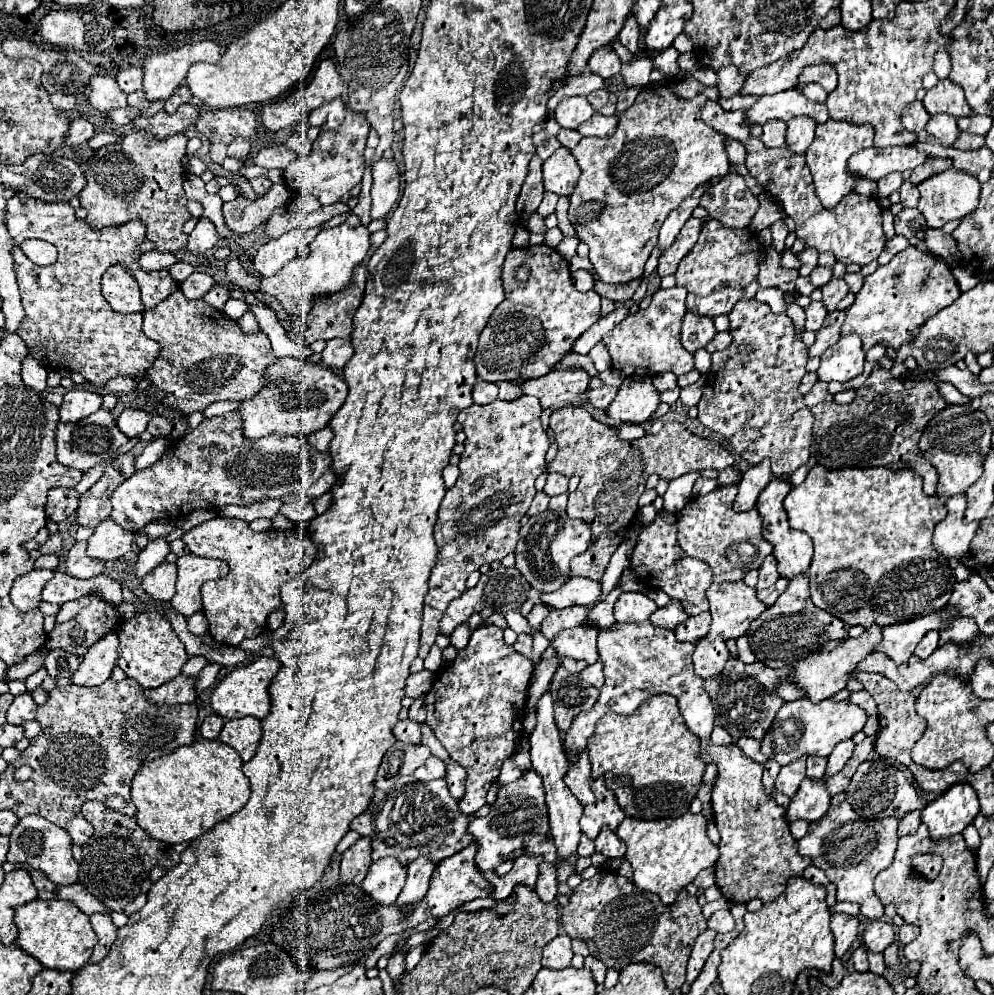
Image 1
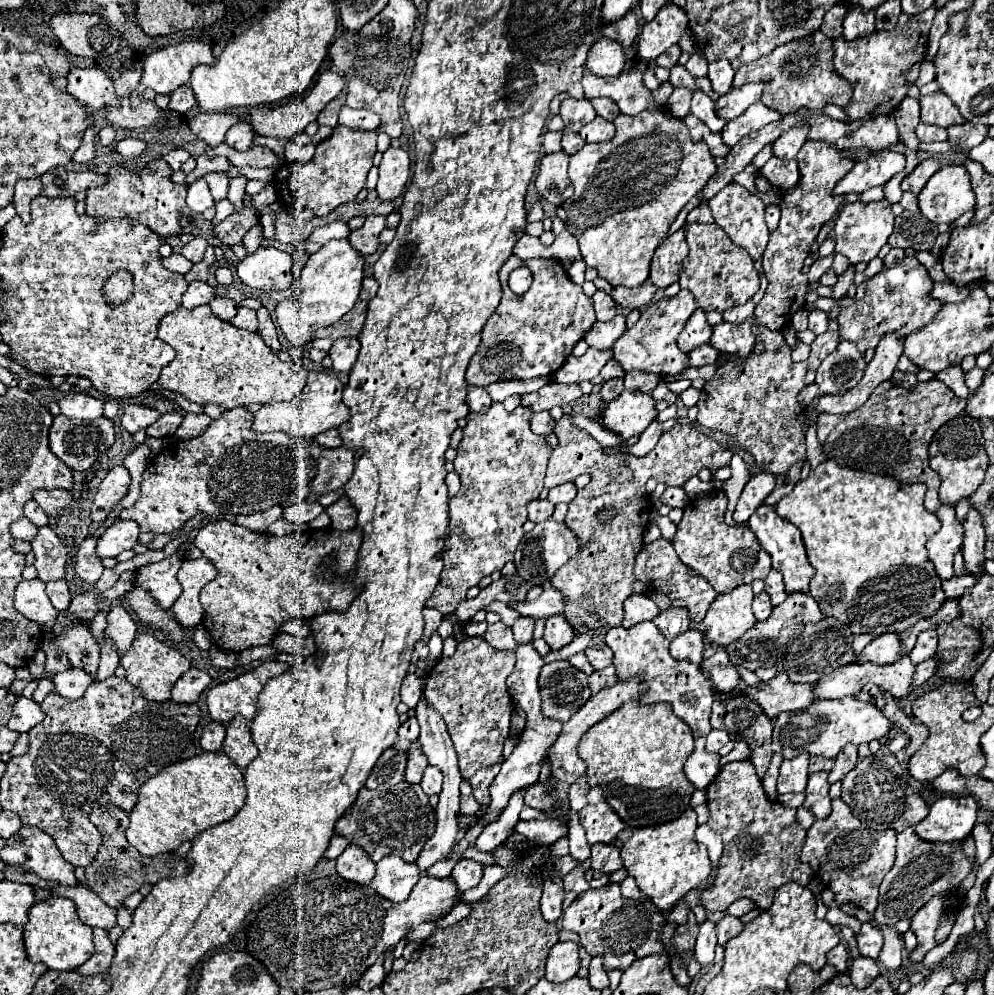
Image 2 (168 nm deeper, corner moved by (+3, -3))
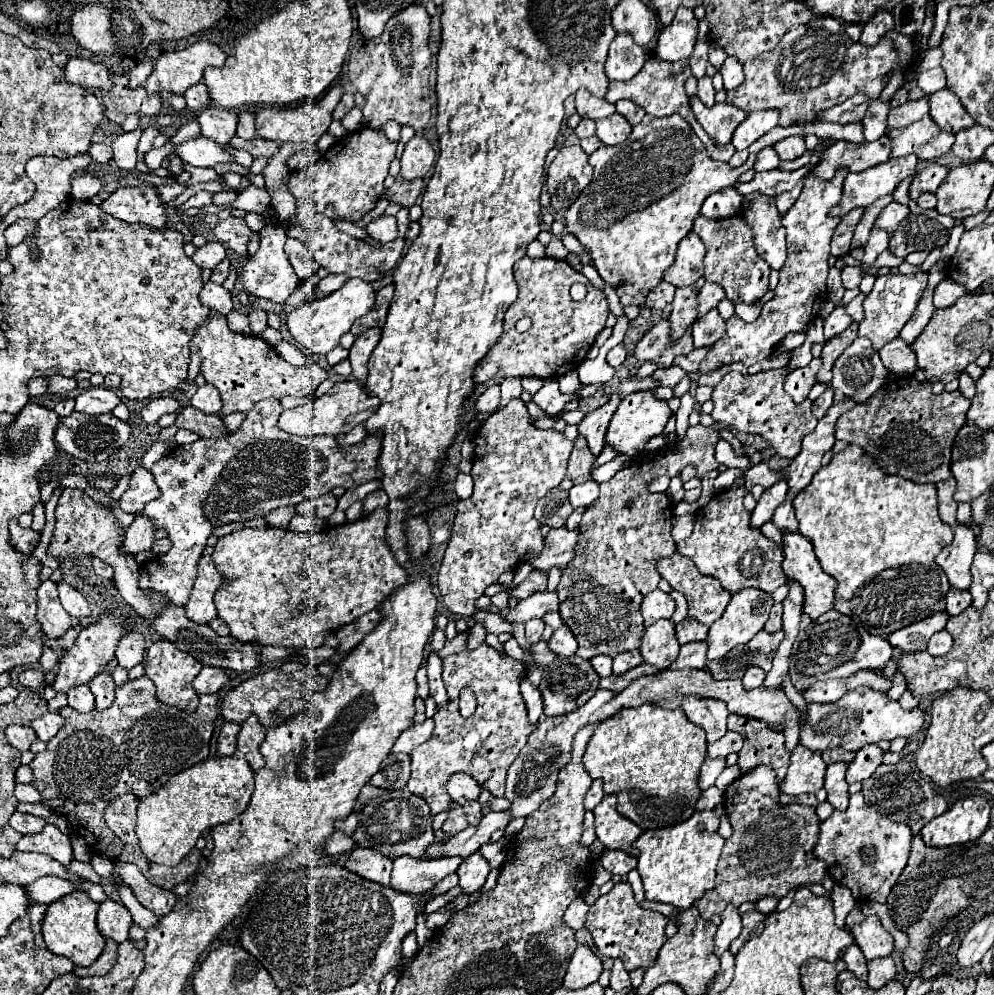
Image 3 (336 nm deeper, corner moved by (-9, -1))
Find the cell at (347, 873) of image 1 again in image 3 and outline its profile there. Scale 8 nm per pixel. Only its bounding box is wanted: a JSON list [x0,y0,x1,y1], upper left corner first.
[346,847,392,885]

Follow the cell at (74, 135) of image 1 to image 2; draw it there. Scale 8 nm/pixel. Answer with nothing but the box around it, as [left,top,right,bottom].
[72,127,96,163]

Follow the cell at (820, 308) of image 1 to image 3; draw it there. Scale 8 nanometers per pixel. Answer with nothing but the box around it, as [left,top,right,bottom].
[824,305,852,341]

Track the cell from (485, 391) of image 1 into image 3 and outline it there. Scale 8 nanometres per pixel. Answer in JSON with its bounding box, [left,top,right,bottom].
[476,385,500,413]

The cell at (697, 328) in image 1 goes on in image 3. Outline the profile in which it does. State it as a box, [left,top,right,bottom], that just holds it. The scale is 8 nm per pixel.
[692,309,726,347]

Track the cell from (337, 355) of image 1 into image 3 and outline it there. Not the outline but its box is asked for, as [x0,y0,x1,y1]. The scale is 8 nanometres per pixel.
[350,329,380,383]

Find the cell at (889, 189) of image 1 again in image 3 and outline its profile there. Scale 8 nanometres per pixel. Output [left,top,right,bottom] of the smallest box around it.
[832,209,864,257]

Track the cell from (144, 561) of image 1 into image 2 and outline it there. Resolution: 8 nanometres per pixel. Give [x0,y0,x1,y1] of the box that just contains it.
[104,605,136,653]

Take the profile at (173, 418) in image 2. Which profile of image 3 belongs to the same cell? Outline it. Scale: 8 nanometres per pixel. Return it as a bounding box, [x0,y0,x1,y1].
[176,405,230,439]

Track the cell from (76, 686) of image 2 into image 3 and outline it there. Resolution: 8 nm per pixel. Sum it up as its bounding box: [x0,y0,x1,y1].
[68,685,94,713]

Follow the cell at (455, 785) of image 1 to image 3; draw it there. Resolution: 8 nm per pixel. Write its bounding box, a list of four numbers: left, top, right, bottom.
[478,791,510,813]

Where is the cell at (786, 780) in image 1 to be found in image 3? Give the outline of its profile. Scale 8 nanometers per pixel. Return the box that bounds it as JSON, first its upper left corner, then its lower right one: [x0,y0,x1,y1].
[780,745,826,795]

